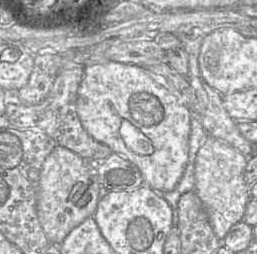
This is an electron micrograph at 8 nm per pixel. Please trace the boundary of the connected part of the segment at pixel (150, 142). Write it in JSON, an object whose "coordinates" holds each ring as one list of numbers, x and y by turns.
{"coordinates":[[114,61,85,66,77,90,76,111,82,126,93,139,137,166,144,185,157,192,176,187,188,162,191,113,176,96,150,76,146,67]]}

